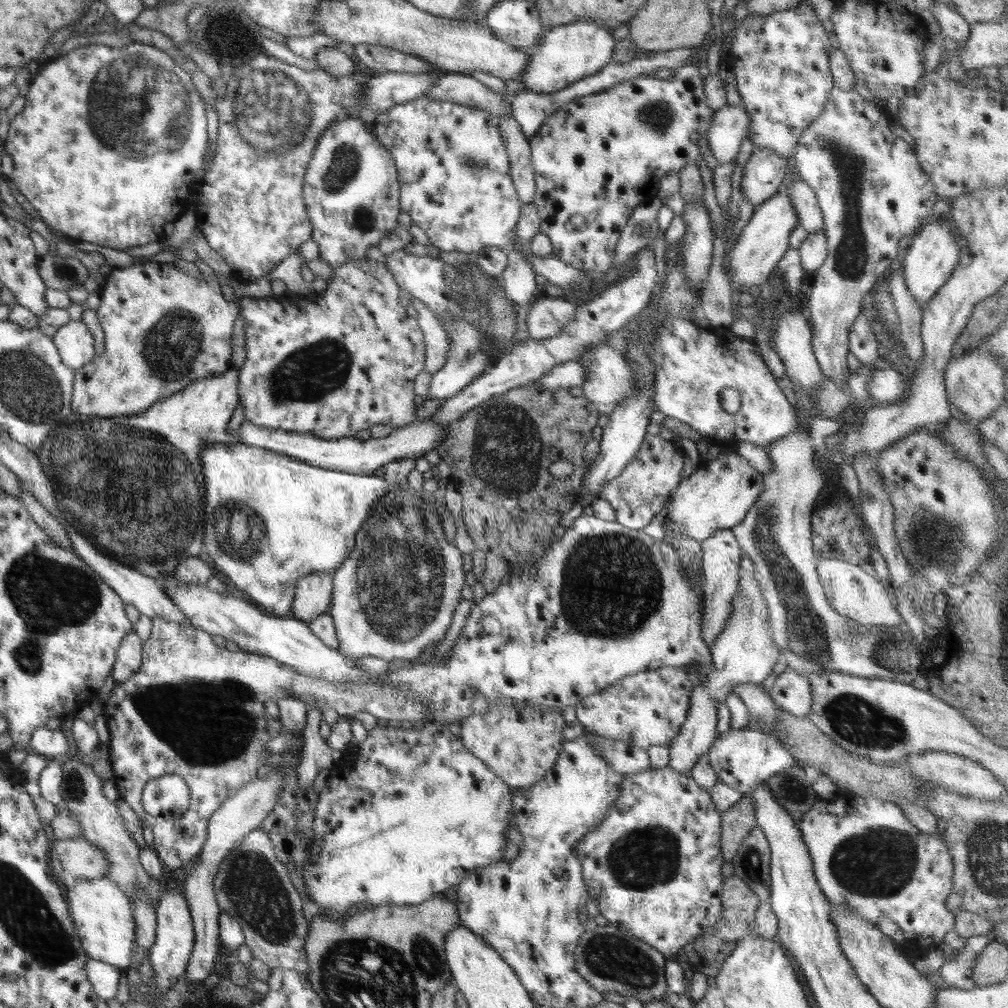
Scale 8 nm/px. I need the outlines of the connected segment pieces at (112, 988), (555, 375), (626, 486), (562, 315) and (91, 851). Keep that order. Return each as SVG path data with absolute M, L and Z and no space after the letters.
M101 960L87 961L87 977L100 998L114 1000L120 984L120 968Z
M572 360L566 363L559 363L552 368L545 376L538 381L534 381L534 385L540 385L542 389L555 391L559 388L569 390L573 386L580 386L587 380L587 368L585 364Z
M647 434L634 458L620 471L620 475L606 482L600 489L603 498L615 510L616 521L629 529L642 530L652 522L652 518L662 510L668 495L682 480L684 458L676 451L672 441L660 435Z
M540 296L532 301L527 314L529 339L540 341L557 336L575 316L576 305L563 298Z
M84 838L56 841L51 855L56 854L64 868L64 879L68 885L76 881L105 878L110 861L101 848Z

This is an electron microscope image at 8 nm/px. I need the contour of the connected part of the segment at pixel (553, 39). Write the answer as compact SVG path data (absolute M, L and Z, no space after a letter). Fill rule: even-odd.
M583 20L555 26L544 35L541 43L534 48L534 54L520 74L519 80L525 85L527 91L536 94L550 95L574 81L598 72L603 66L610 63L611 56L616 48L613 30L606 25L600 25L592 20Z

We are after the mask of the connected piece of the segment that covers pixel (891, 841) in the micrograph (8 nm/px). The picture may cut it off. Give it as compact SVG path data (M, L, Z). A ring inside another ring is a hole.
M839 792L837 796L830 800L819 800L813 804L812 809L804 814L801 822L798 823L800 833L802 833L803 842L808 848L808 853L811 854L812 865L814 865L814 875L825 897L829 900L832 906L838 906L838 909L849 910L850 913L855 913L860 919L870 922L876 926L877 921L882 918L892 920L909 938L908 945L924 944L929 947L946 936L946 933L955 926L955 915L948 910L947 898L953 889L953 857L947 848L947 844L938 839L936 835L930 835L920 831L914 827L910 820L904 816L904 812L893 802L886 802L878 797L864 797L853 793Z

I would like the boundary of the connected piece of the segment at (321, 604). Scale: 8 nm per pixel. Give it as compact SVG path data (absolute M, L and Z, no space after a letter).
M312 572L297 582L292 602L292 617L312 622L318 615L328 612L332 604L332 572Z

